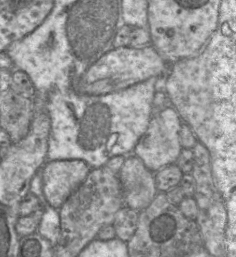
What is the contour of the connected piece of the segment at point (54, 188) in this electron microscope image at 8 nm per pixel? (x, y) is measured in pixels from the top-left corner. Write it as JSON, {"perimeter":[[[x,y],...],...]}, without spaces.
{"perimeter":[[[81,159],[46,161],[42,167],[42,183],[48,203],[60,209],[90,170],[90,166]]]}

